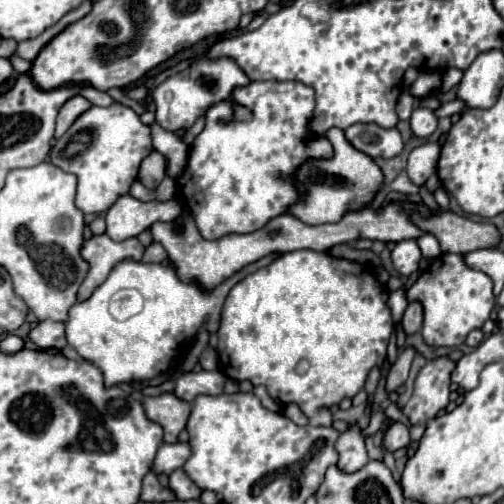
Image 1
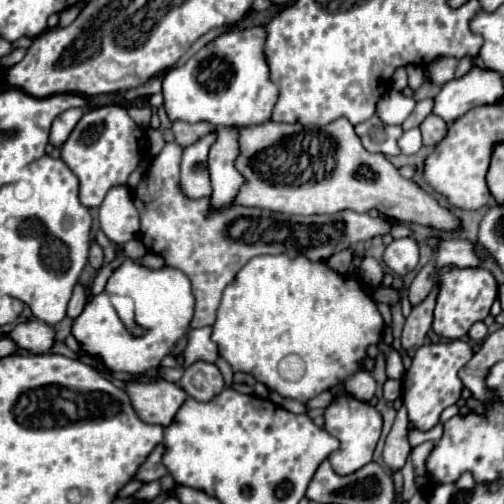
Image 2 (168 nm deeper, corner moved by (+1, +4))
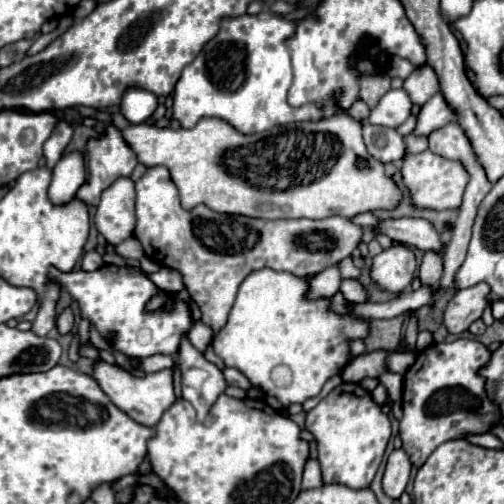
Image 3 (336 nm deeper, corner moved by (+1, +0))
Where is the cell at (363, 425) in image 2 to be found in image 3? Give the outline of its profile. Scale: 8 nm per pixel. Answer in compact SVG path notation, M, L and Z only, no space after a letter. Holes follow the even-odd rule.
M340 384L320 400L306 416L306 430L318 440L318 462L326 484L338 482L348 488L368 488L372 482L386 444L390 440L390 420L360 384Z

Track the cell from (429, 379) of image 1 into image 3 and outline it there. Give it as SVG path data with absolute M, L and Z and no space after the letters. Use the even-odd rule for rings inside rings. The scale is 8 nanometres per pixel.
M458 338L450 344L432 344L416 356L414 364L408 368L404 376L404 394L402 394L404 416L400 420L402 446L414 466L420 468L442 442L452 438L462 438L466 432L476 432L476 434L488 432L500 420L496 404L492 404L484 392L484 378L478 376L478 368L484 366L488 358L490 350L478 340L468 340L468 338Z

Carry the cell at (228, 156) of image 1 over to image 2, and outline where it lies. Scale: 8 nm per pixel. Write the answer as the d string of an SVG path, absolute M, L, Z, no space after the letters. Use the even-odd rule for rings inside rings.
M222 126L220 138L216 138L208 156L208 170L214 190L210 202L214 208L230 206L236 190L240 190L240 174L236 174L232 158L236 158L236 134L232 134L228 126Z

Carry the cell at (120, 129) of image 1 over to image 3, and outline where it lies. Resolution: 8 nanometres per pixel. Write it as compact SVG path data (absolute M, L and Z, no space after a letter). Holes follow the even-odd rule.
M108 124L104 128L102 134L98 134L96 138L90 138L86 142L86 154L88 154L88 178L84 182L84 186L80 186L80 190L76 192L76 196L86 202L88 206L98 206L100 202L100 194L118 178L122 176L130 176L134 166L138 164L138 158L134 154L134 150L128 146L128 142L124 142L124 136L120 134L120 130L114 124Z

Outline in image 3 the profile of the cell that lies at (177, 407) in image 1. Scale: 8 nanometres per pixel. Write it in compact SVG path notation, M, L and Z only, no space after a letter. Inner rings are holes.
M100 360L94 364L94 378L120 410L124 410L132 420L144 426L156 426L164 410L168 410L178 400L174 392L174 382L172 382L172 370L160 370L154 374L146 374L144 378L134 378L128 372Z

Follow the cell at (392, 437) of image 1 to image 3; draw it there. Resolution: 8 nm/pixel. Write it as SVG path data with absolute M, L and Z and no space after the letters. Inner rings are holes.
M396 448L390 452L388 456L388 462L386 462L386 470L384 470L384 492L398 500L400 494L404 492L408 480L410 480L410 470L412 470L412 464L406 456L406 452L402 448Z

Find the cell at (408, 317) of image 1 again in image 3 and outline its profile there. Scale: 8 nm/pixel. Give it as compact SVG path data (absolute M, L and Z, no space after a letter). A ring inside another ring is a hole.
M426 252L418 272L422 286L436 286L440 282L440 276L442 276L442 256L434 252Z

